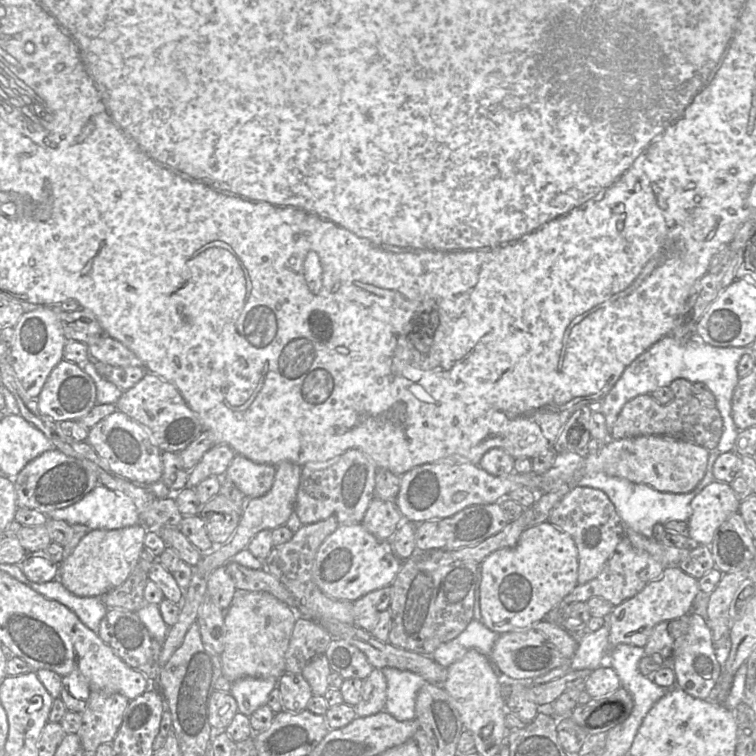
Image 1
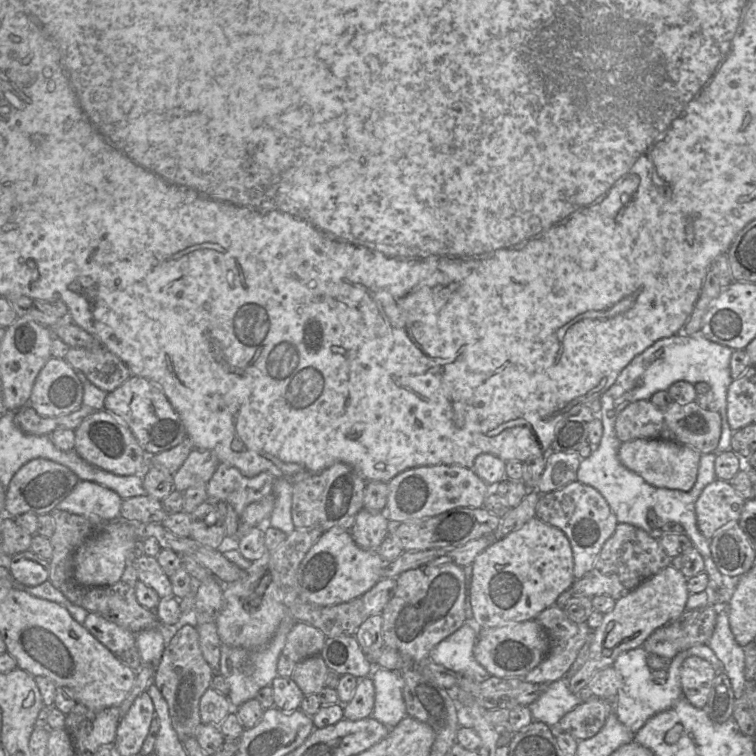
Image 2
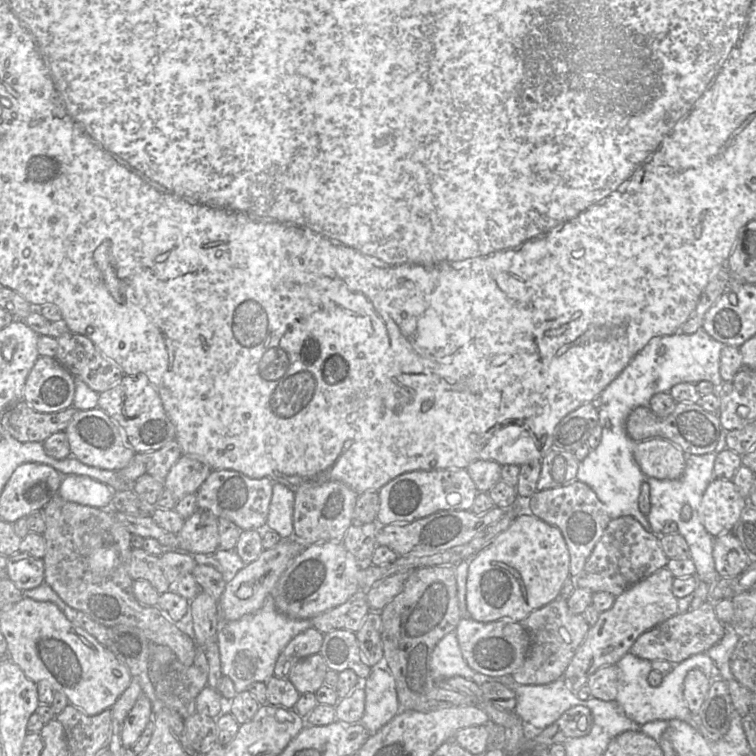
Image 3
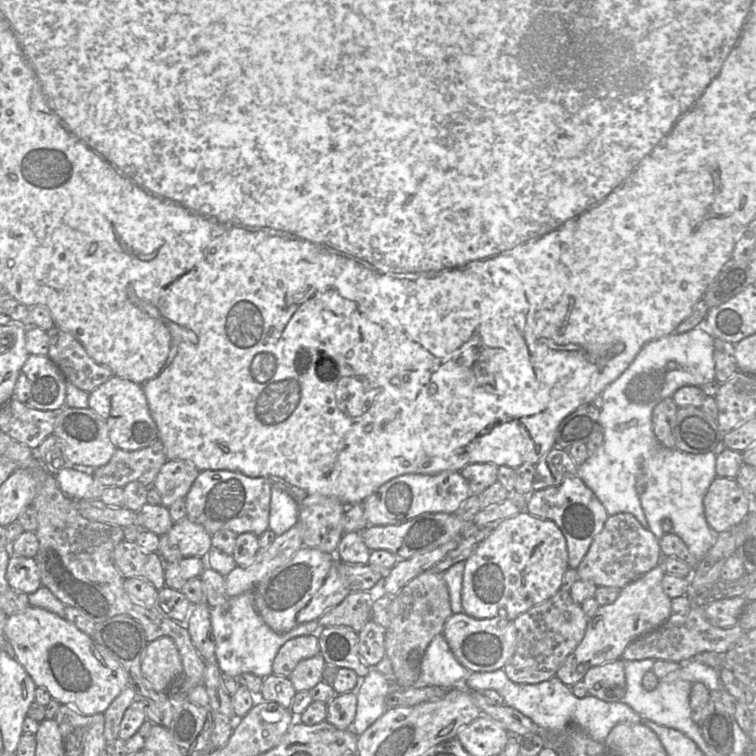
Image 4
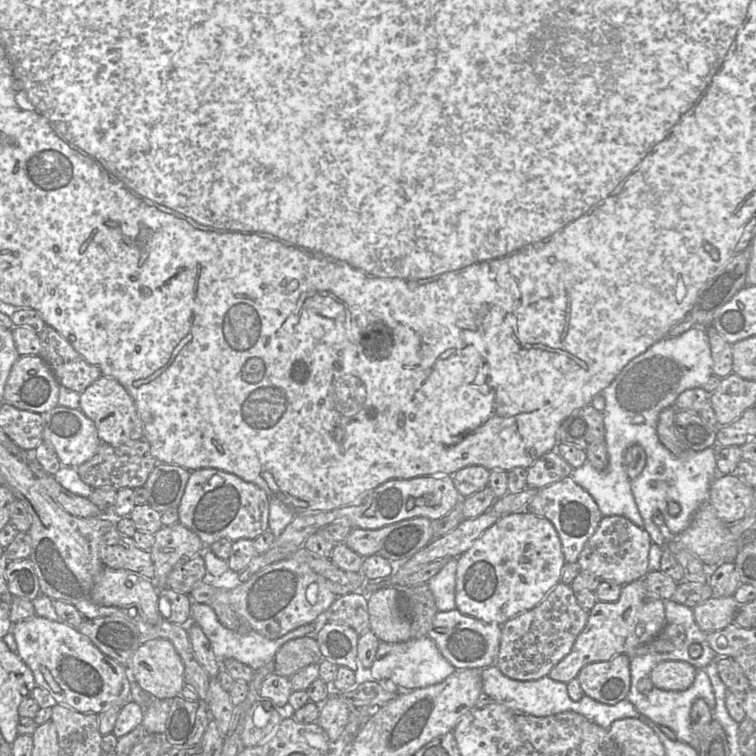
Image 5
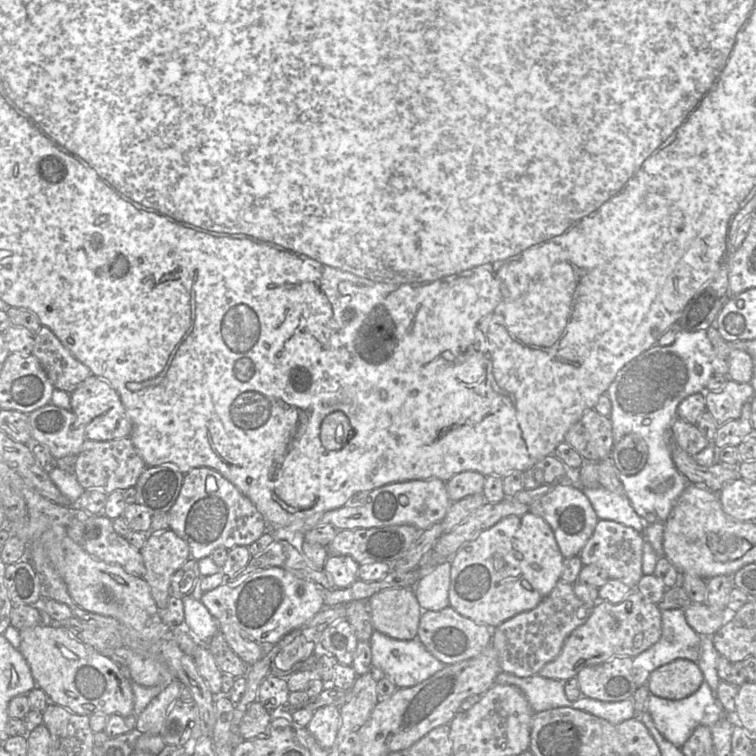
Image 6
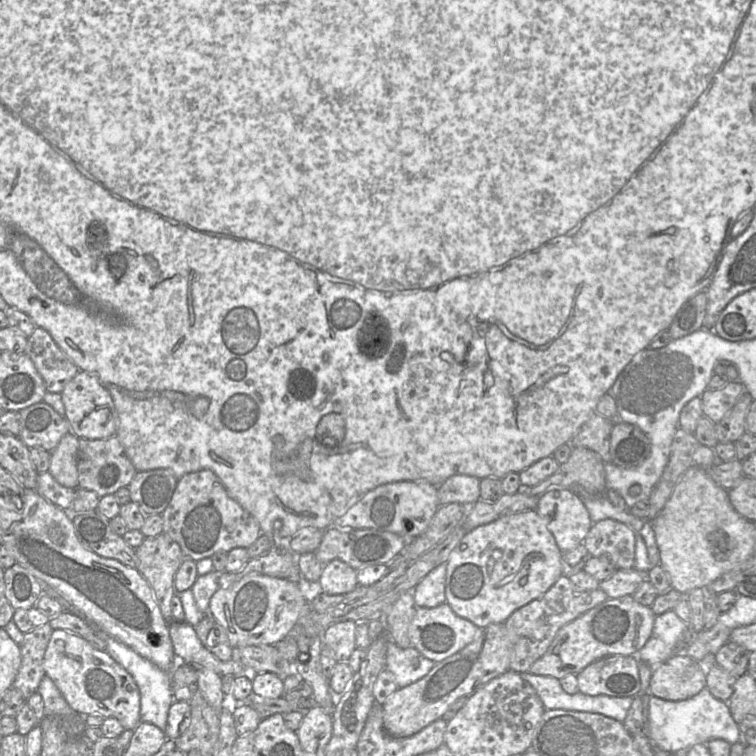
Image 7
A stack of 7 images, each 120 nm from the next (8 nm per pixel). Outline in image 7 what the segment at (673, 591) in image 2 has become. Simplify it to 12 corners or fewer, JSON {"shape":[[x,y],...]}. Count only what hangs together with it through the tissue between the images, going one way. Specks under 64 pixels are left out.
{"shape":[[608,598],[555,635],[529,668],[562,679],[636,656],[656,615]]}

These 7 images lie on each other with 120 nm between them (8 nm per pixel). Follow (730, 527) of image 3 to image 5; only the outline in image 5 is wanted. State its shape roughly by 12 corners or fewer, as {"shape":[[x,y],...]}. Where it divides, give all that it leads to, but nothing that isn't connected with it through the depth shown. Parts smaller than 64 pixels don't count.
{"shape":[[717,475],[709,503],[726,525],[745,518],[754,488]]}

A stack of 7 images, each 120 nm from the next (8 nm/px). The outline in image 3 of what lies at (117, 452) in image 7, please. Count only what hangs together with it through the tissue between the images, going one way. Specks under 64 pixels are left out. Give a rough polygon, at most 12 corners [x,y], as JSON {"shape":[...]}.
{"shape":[[174,439],[135,453],[116,472],[127,483],[144,474],[165,480],[181,455]]}

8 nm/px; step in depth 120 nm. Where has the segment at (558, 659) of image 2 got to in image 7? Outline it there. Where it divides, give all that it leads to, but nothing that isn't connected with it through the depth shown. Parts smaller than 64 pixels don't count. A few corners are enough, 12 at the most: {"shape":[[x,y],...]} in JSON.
{"shape":[[561,575],[504,622],[528,672],[563,626],[607,599]]}

